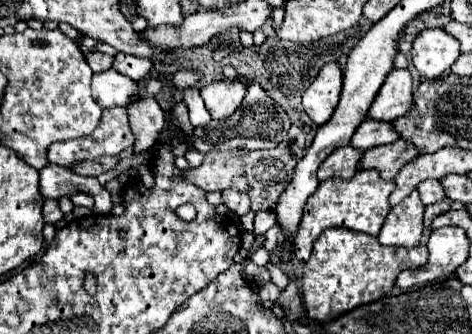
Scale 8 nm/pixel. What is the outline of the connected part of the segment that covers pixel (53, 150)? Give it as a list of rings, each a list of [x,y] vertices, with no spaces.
[[[114,106],[102,112],[98,130],[76,140],[54,142],[48,148],[48,160],[52,164],[68,166],[76,160],[92,160],[98,156],[116,156],[126,148],[134,146],[134,134],[128,124],[128,108]]]

